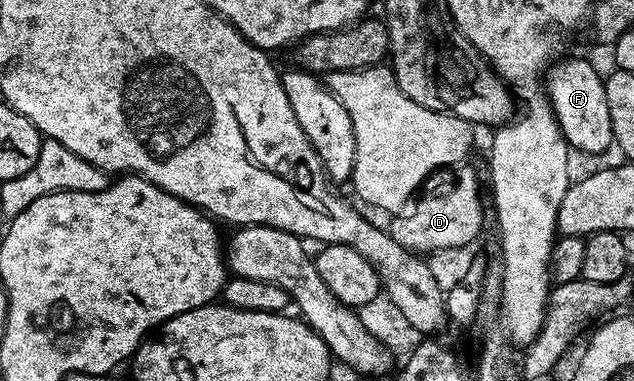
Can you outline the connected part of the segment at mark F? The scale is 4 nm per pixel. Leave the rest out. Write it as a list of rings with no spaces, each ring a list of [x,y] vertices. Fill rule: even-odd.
[[[564,59],[554,62],[547,72],[543,83],[547,102],[565,134],[565,142],[574,152],[601,155],[608,147],[614,146],[611,113],[602,72],[597,72],[585,59]]]

